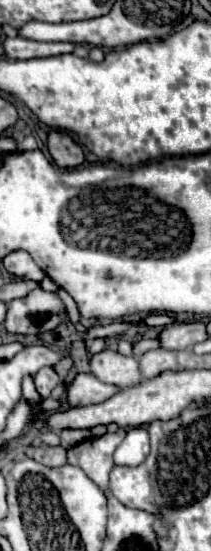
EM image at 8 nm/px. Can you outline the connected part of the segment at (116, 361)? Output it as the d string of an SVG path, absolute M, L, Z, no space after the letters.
M101 350L91 358L91 372L105 384L129 388L143 380L139 360L133 356L121 356L115 350Z

